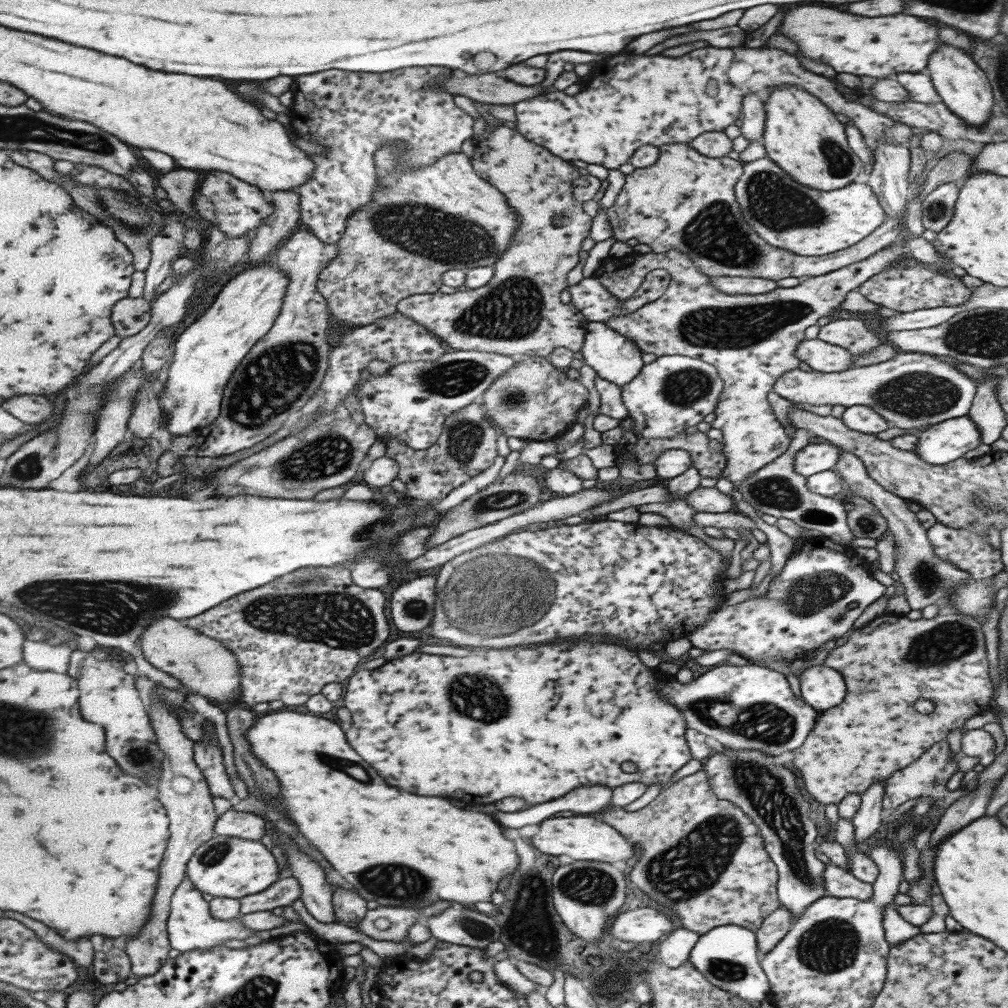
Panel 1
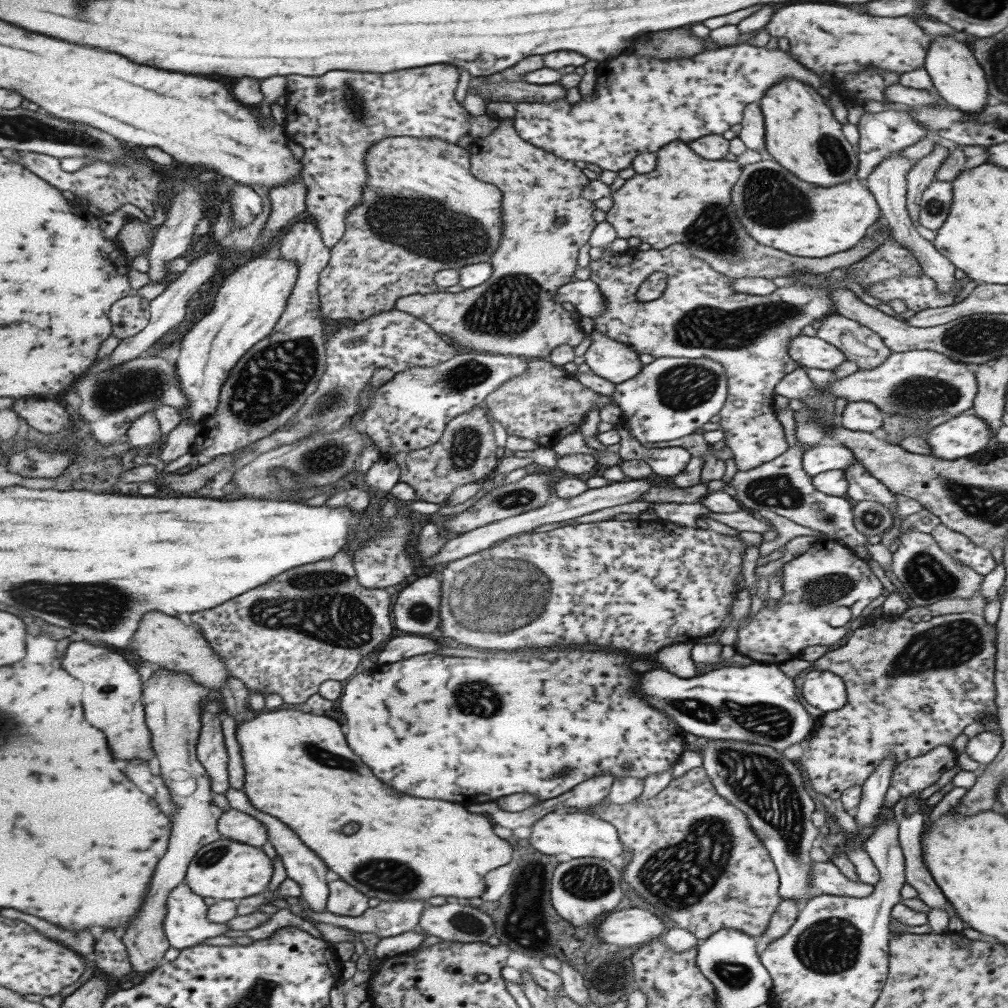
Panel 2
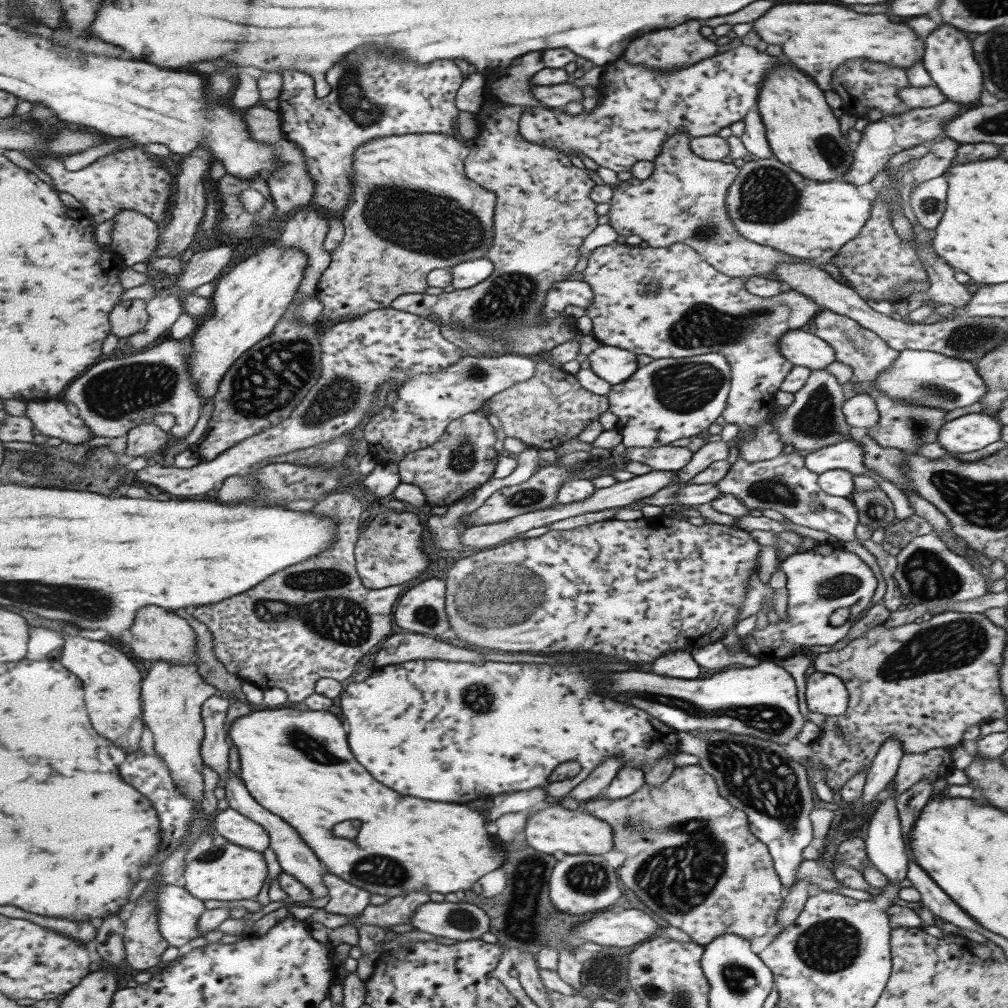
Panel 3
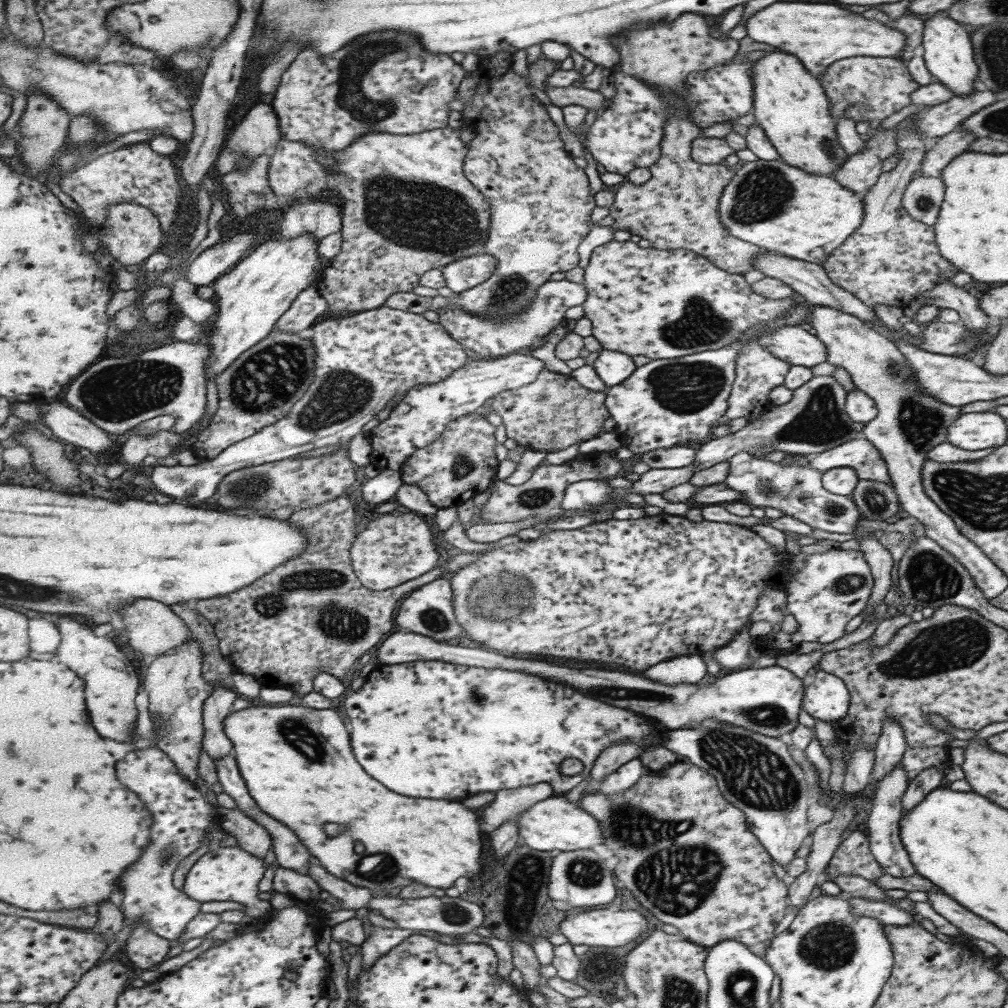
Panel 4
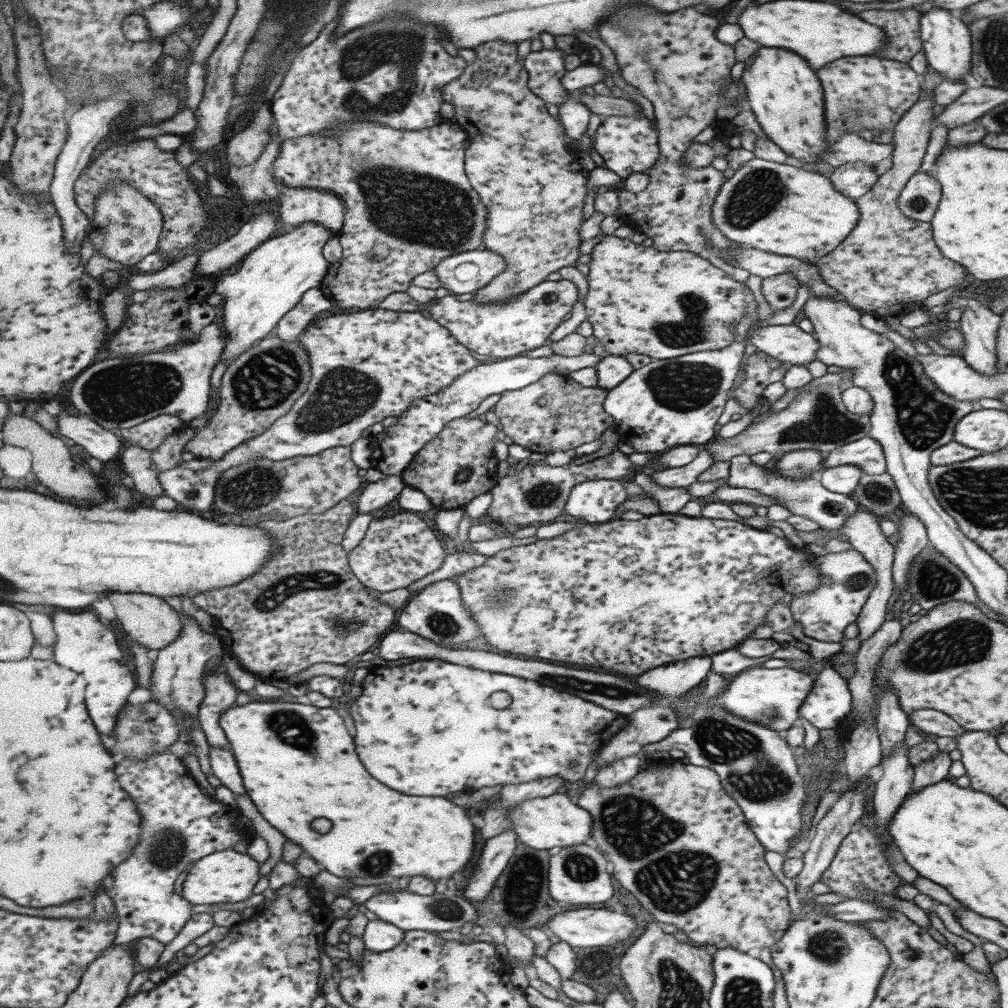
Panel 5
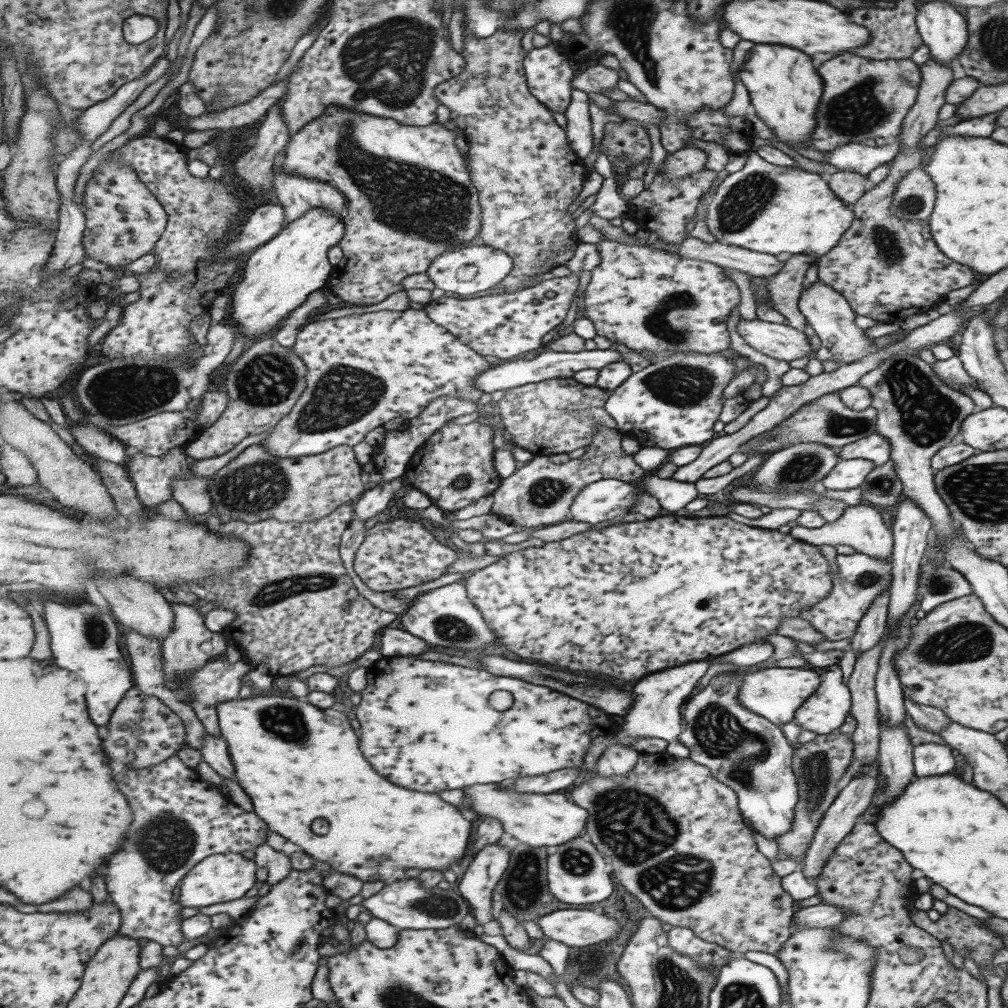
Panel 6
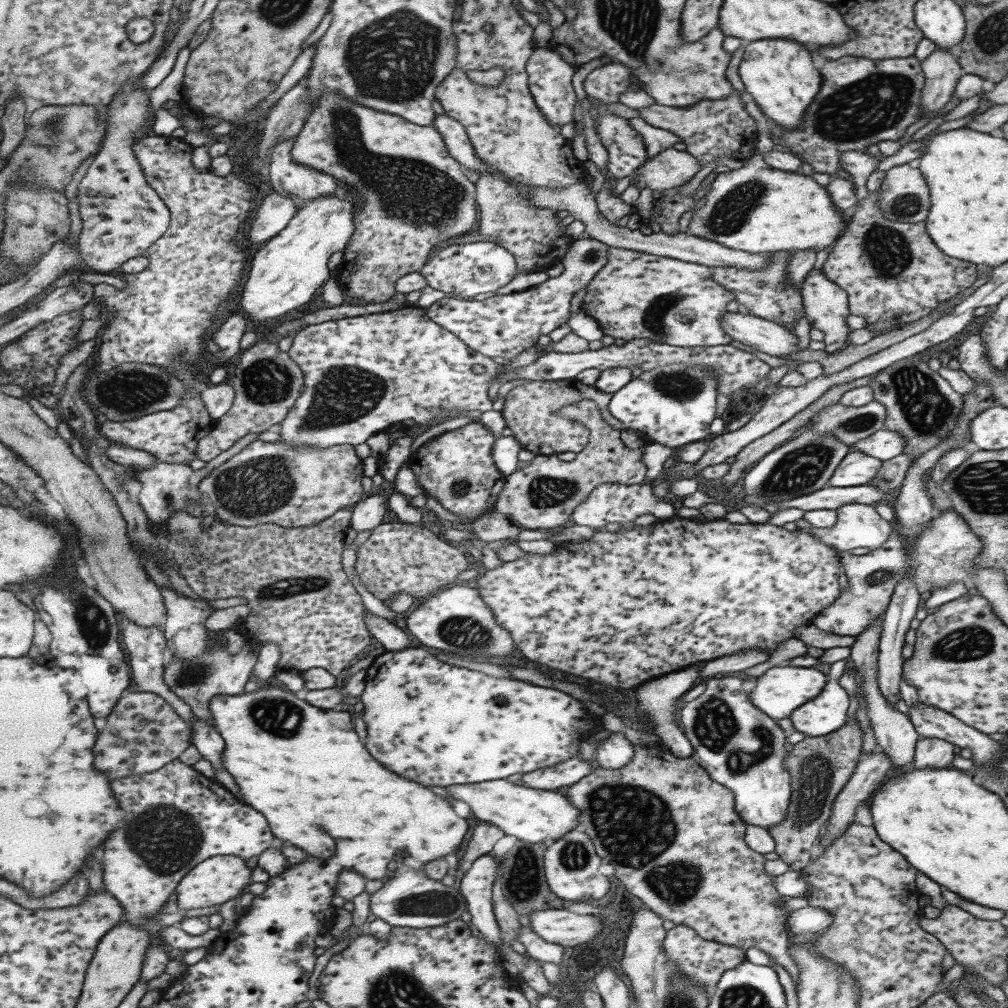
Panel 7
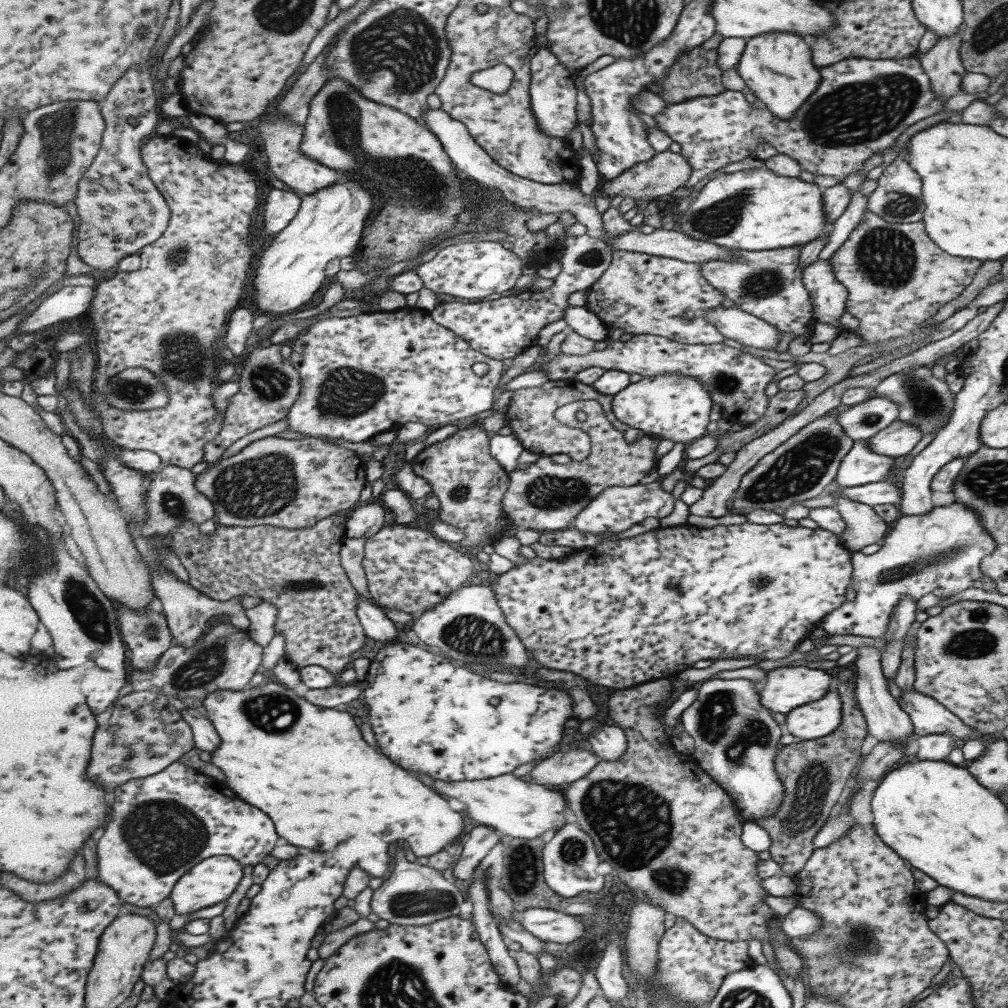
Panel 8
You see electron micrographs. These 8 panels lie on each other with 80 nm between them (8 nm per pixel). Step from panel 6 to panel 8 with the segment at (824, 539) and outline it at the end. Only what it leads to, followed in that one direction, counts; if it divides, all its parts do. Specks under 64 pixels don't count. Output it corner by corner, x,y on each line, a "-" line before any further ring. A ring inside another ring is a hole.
841,495
835,497
834,508
846,526
843,532
834,535
849,552
859,551
867,544
881,543
883,534
887,532
887,525
877,516
873,508
861,502
845,500

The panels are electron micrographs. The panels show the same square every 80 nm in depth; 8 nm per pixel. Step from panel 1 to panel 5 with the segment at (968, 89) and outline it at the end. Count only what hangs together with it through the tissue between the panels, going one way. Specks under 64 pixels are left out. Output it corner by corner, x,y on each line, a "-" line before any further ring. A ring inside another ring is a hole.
944,8
921,10
919,33
927,64
945,79
961,80
961,75
970,73
971,43
967,26
959,16

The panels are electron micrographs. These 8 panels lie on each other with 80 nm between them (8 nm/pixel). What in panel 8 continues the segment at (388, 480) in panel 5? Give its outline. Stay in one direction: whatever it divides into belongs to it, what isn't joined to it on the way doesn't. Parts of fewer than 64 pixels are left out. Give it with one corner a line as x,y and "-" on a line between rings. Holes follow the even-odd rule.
365,504
357,506
349,512
349,520
346,526
348,538
368,539
375,536
385,523
385,510
379,504

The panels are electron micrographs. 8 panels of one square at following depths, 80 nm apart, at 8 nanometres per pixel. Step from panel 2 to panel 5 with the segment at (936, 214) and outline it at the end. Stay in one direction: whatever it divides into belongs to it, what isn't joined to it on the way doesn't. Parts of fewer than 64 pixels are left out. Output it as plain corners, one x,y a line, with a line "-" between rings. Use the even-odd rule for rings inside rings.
914,172
896,198
898,211
907,218
929,222
940,197
940,186
932,173

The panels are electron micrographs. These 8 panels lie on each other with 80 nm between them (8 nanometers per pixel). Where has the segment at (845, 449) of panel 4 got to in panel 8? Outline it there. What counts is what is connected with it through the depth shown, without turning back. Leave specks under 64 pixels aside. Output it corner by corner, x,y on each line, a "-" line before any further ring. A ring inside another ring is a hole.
893,421
886,428
879,430
871,439
867,440
867,446
873,452
894,456
903,456
909,452
920,440
919,428
909,426
907,423

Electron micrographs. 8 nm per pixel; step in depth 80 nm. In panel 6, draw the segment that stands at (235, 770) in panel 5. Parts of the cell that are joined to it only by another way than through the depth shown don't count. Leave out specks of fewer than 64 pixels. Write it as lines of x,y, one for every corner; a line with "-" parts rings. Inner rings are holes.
211,733
205,735
203,748
200,750
202,760
213,768
222,778
235,778
235,766
229,756
228,742
221,736

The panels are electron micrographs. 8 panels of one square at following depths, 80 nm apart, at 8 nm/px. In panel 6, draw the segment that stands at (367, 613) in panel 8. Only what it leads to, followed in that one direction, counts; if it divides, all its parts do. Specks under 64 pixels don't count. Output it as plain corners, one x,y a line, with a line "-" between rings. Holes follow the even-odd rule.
396,627
384,628
380,632
380,642
383,654
397,654
397,656
415,654
417,656
429,650
429,644
425,640

